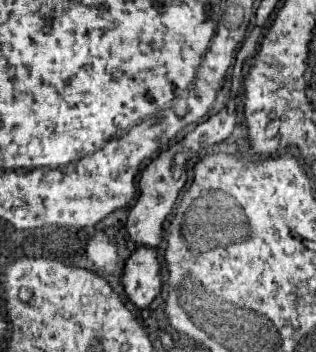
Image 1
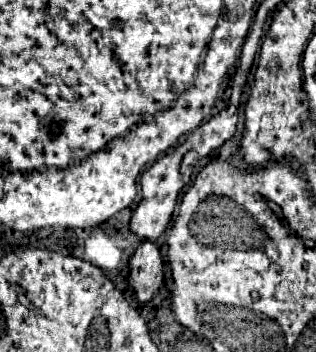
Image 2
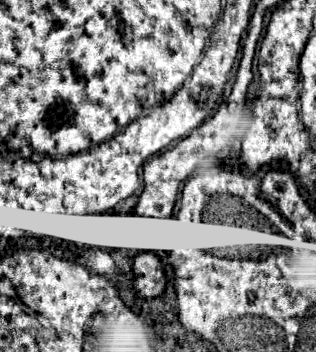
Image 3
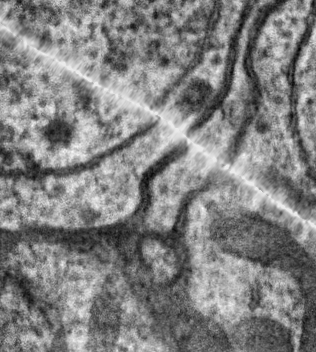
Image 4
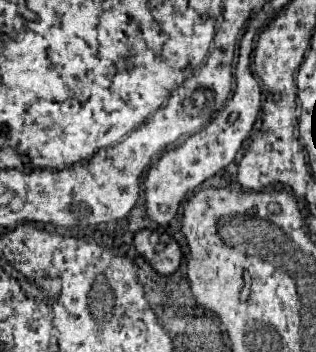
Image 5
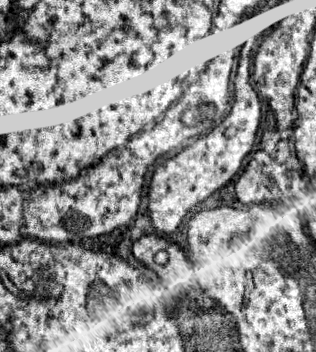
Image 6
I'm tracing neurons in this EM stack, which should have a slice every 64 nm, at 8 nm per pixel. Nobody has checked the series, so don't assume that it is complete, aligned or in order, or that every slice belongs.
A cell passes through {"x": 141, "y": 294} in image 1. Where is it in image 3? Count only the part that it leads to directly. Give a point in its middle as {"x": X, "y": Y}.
{"x": 149, "y": 276}

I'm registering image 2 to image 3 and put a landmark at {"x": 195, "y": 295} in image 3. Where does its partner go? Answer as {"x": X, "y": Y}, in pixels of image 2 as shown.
{"x": 197, "y": 285}

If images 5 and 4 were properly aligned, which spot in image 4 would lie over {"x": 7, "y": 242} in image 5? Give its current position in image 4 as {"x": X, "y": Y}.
{"x": 12, "y": 246}

